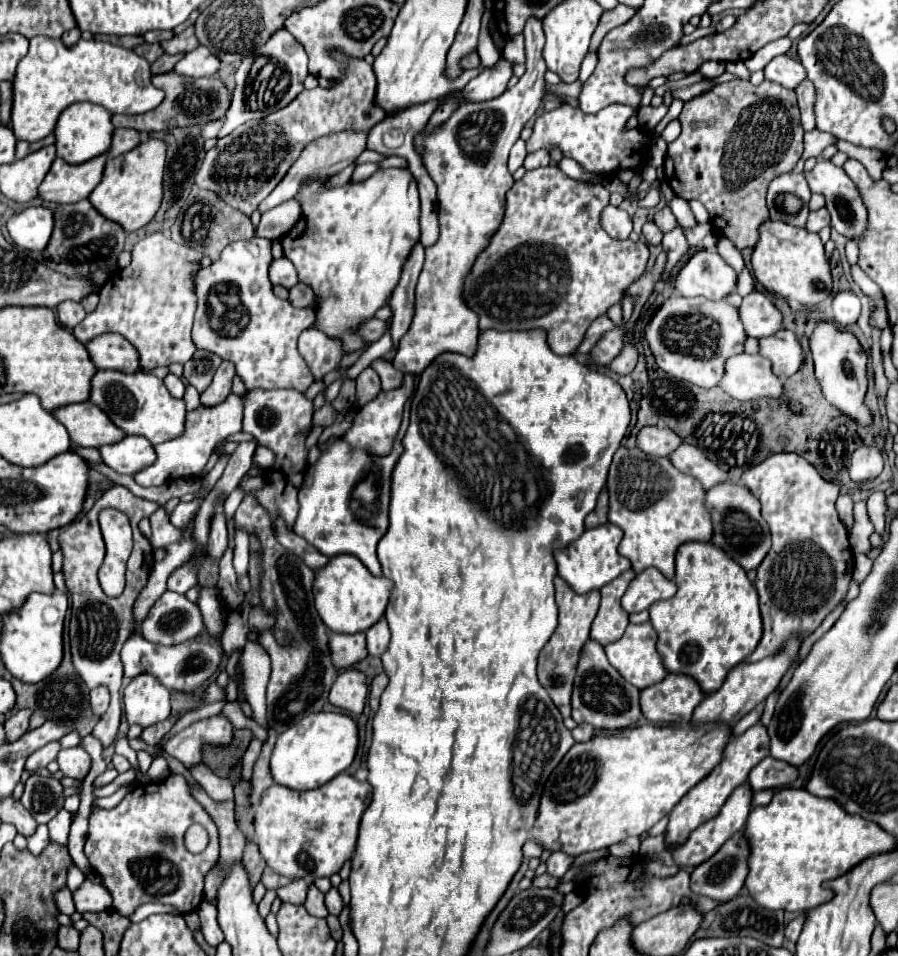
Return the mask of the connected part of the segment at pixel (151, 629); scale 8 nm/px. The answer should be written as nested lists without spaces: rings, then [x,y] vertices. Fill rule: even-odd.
[[[165,591],[141,625],[141,635],[157,645],[177,645],[203,631],[203,617],[185,595]]]

